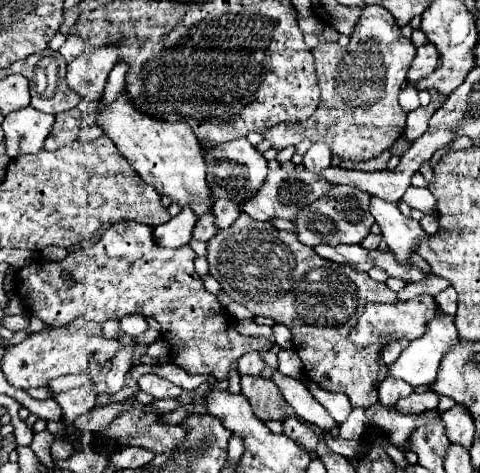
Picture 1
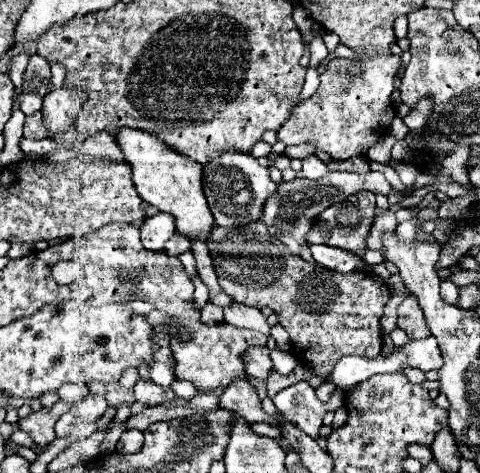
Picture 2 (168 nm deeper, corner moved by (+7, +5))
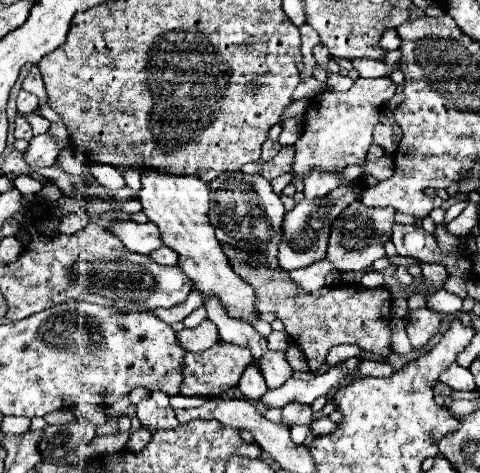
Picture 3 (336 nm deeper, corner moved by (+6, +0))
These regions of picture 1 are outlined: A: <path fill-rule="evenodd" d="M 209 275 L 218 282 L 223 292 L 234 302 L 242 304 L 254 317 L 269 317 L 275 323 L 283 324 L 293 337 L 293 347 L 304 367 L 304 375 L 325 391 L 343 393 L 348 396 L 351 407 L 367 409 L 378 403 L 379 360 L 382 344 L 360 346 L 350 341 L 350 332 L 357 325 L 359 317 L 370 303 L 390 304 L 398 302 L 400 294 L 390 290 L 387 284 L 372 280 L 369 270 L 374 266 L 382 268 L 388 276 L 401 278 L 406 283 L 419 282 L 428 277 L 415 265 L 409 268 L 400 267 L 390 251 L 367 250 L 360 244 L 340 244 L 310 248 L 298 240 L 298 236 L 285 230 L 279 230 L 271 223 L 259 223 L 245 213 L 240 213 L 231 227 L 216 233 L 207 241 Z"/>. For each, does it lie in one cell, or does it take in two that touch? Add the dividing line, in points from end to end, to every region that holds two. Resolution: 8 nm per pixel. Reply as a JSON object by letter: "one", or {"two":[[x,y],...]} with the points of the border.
{"A":{"two":[[313,251],[325,259],[344,263],[357,271],[366,273]]}}

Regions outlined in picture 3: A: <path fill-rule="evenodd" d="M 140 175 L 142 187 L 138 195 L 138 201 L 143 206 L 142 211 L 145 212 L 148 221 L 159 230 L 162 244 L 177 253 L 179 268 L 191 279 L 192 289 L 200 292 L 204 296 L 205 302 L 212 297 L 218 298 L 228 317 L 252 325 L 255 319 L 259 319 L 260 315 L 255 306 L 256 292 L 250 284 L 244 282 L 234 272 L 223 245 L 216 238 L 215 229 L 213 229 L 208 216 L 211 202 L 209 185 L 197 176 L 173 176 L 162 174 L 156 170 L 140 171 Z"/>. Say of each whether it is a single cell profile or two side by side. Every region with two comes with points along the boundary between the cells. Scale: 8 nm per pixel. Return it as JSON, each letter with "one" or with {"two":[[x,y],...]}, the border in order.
{"A":"one"}

